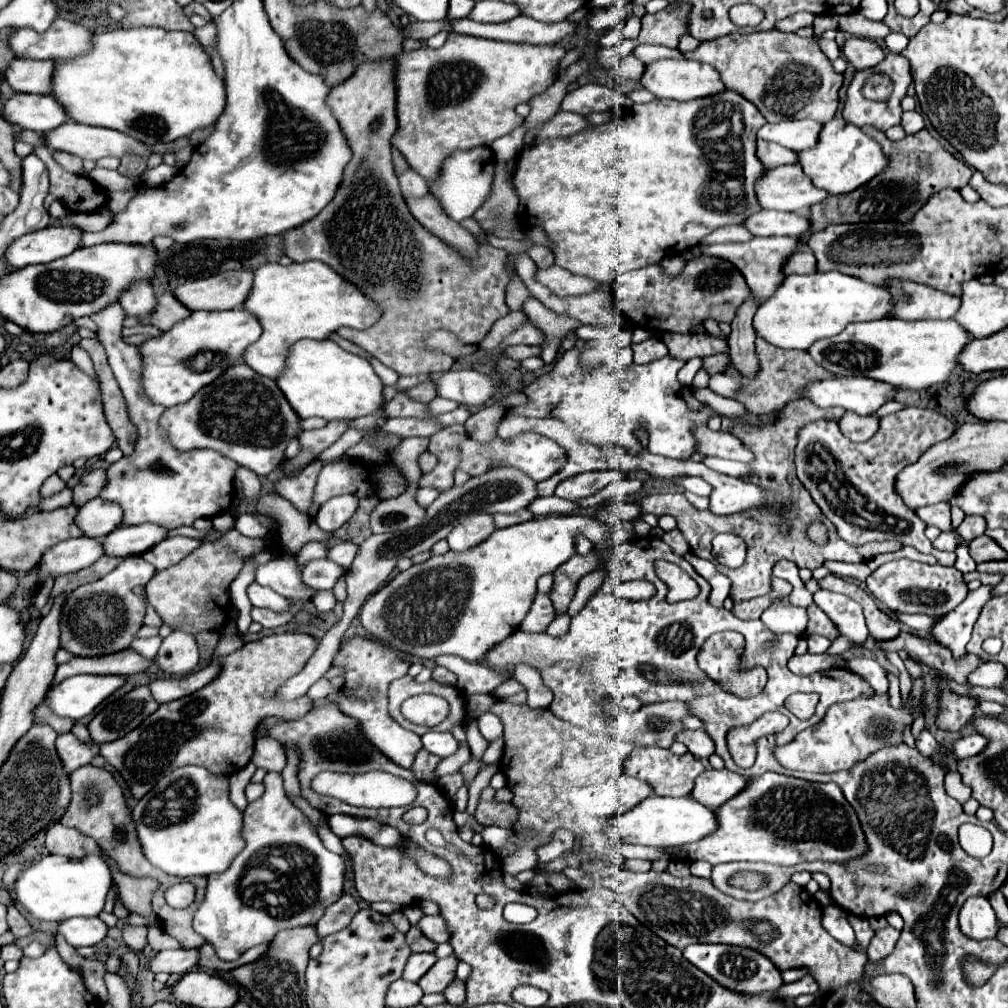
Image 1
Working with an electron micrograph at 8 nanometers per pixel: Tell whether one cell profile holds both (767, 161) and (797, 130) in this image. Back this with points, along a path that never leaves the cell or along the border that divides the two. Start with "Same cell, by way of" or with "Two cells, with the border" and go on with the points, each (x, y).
Two cells, with the border (757, 138), (765, 139), (766, 141), (777, 143), (778, 145), (783, 145), (784, 147), (787, 147), (788, 149), (797, 152)

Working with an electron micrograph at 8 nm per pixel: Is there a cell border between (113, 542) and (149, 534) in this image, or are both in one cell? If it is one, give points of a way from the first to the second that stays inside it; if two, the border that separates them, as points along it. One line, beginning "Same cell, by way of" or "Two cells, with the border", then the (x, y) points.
Same cell, by way of (121, 540)

